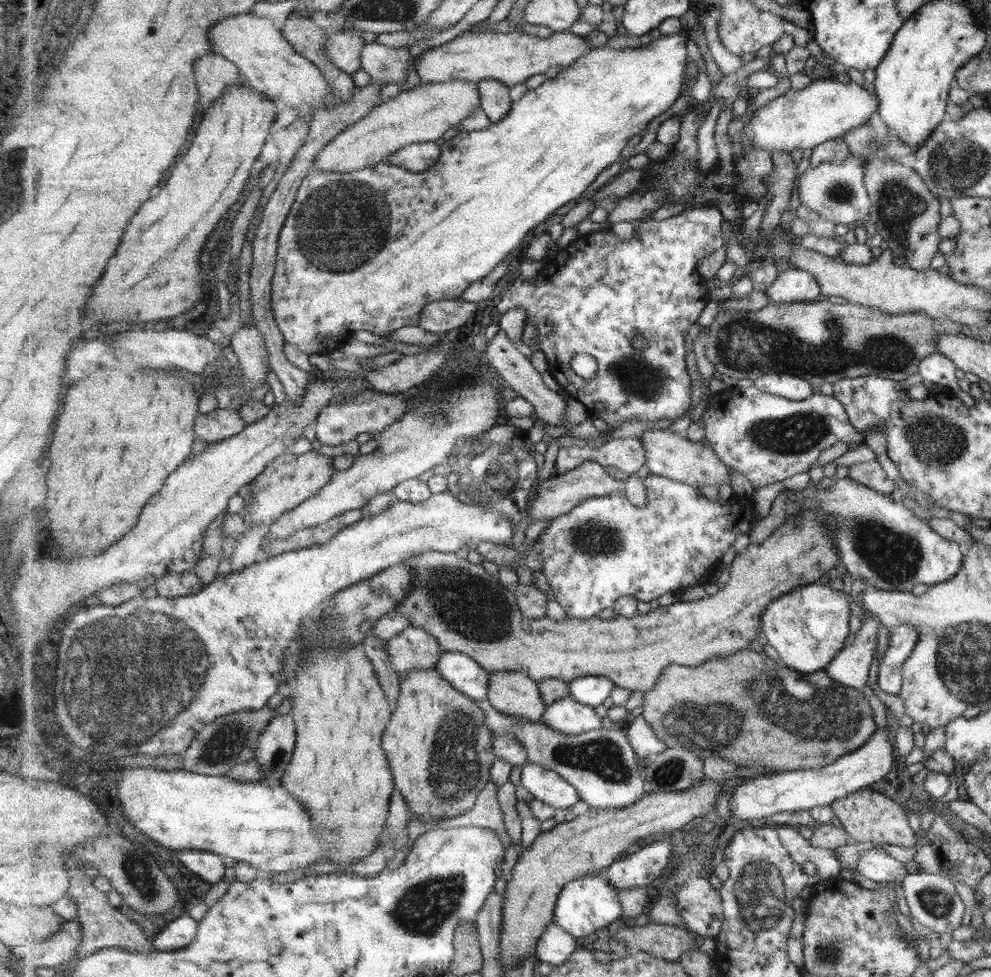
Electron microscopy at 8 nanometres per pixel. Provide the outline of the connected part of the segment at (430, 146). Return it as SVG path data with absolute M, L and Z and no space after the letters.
M433 142L413 143L403 147L386 158L386 162L413 172L427 172L438 163L442 156L442 146Z

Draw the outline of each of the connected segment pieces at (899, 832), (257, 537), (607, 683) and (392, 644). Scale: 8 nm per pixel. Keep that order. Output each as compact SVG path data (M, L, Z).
M869 788L858 789L843 799L835 800L828 805L828 808L839 820L843 830L852 838L853 842L911 847L917 840L907 823L905 811L900 808L899 804L895 804L887 796L877 793L877 791L871 791Z
M267 526L251 528L239 544L234 545L234 553L220 564L219 575L232 574L237 570L247 569L249 566L265 561L269 557L261 550L263 539L269 533Z
M585 676L568 681L570 694L583 704L601 706L613 692L616 684L606 676Z
M412 625L392 636L388 645L391 663L401 679L415 669L435 666L444 653L438 640L430 632Z

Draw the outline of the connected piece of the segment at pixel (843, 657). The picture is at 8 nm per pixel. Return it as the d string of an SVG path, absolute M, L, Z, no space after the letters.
M874 614L871 618L860 616L860 619L861 627L856 632L853 643L830 661L829 669L822 669L829 674L831 680L858 690L866 685L869 666L875 654L877 628L880 624L880 620Z

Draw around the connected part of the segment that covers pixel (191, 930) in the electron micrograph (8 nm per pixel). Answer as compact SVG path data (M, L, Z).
M185 912L169 922L155 937L154 945L159 951L178 951L194 942L198 935L197 923Z

